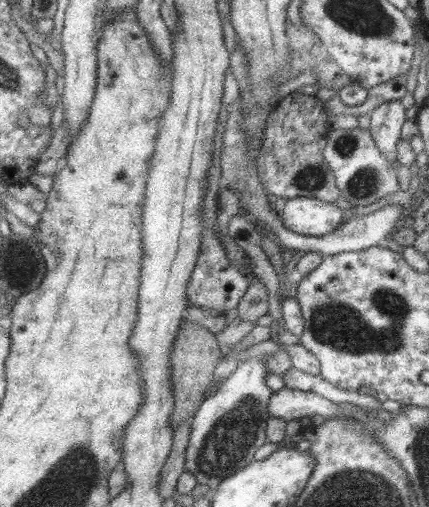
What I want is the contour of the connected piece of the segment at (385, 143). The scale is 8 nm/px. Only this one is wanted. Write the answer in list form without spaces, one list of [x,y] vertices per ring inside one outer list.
[[[399,100],[385,101],[369,113],[371,135],[374,136],[382,156],[397,164],[397,145],[401,140],[401,129],[407,120],[405,107]]]

